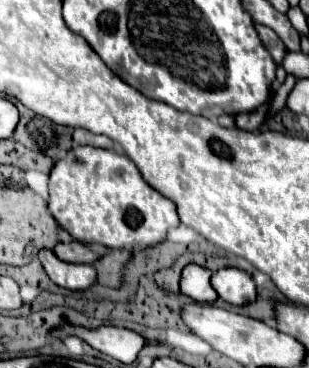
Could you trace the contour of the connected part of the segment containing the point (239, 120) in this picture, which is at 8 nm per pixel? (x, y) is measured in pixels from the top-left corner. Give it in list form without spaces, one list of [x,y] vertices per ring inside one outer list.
[[[263,105],[263,109],[253,111],[253,113],[243,113],[243,115],[239,113],[239,115],[235,117],[235,127],[241,129],[241,131],[255,131],[255,129],[259,129],[259,125],[263,123],[265,113],[267,113],[267,105]]]

